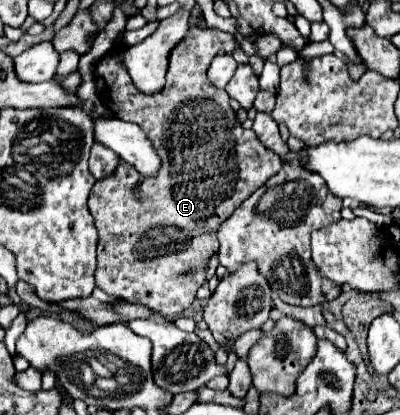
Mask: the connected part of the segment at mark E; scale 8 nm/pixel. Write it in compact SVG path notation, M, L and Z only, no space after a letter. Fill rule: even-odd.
M190 26L186 36L174 46L168 58L166 86L158 94L142 94L134 88L130 74L122 62L126 46L116 46L116 50L106 52L94 66L96 88L100 92L102 104L122 120L138 124L152 146L156 148L162 164L154 180L130 180L130 176L118 176L118 168L112 176L106 176L94 184L90 190L88 208L96 220L98 228L98 268L96 286L110 296L122 298L132 304L144 304L158 310L162 316L176 318L182 314L196 298L196 290L206 282L204 266L208 258L218 250L218 222L226 214L234 212L252 192L256 192L270 176L282 168L280 156L266 148L254 130L242 128L236 112L230 108L226 92L218 90L206 78L206 68L218 52L232 52L236 42L232 34L216 28ZM140 182L142 198L136 200L130 188Z

